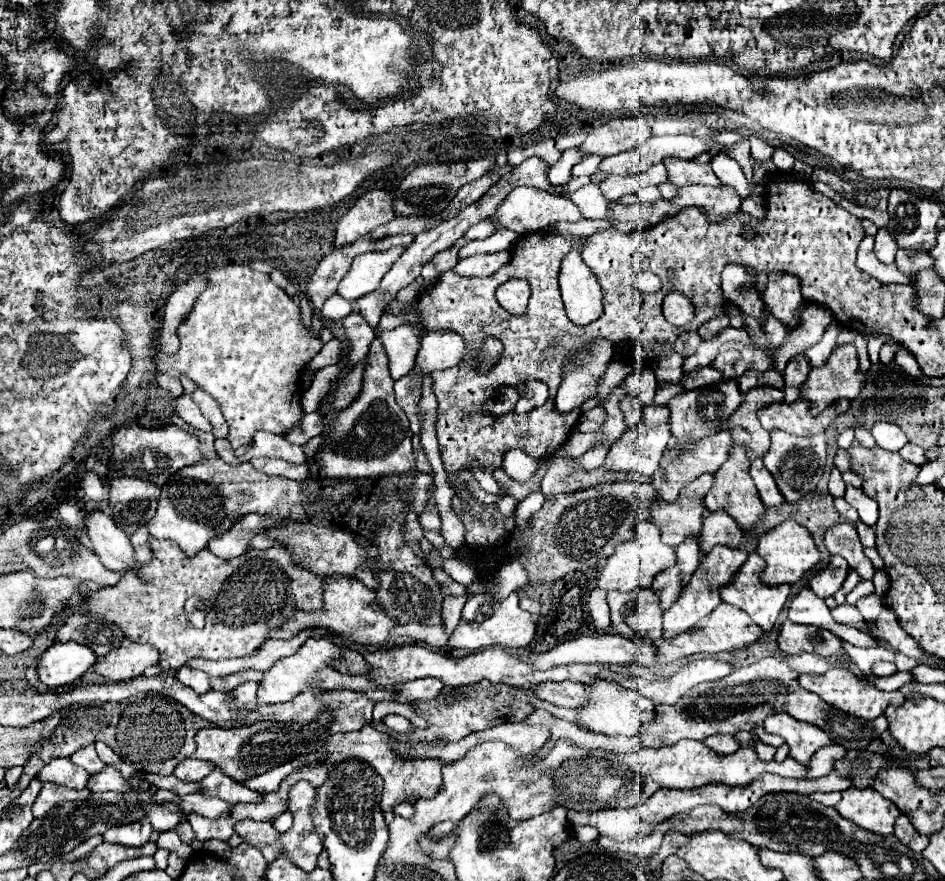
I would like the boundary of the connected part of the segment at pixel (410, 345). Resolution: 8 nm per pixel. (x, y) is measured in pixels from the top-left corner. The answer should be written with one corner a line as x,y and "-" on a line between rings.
400,325
392,331
378,331
386,355
390,359
390,375
394,381
402,379
414,369
416,353
420,349
420,337
410,325

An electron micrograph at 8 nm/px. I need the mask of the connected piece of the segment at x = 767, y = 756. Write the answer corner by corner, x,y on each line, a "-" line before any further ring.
754,739
754,747
756,747
756,752
761,759
768,761
774,758
776,748
767,745
762,739

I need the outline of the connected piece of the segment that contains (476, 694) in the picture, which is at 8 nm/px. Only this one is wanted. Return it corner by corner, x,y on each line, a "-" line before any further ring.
478,681
464,687
442,687
440,695
430,701
420,701
416,713
426,717
430,721
428,729
414,729
408,735
398,735
400,739
414,739
414,741
460,741
470,733
486,731
494,725
512,723
512,721
524,721
532,711
534,705
530,703
530,697
534,697
534,691
522,691
516,687
506,685
492,685
490,681

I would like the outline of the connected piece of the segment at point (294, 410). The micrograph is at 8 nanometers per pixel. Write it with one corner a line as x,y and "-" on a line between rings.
228,265
222,269
206,271
208,287
198,295
192,311
182,319
176,333
180,339
180,349
172,355
158,353
156,367
160,373
178,377
186,373
208,391
220,405
222,415
230,427
228,441
234,449
248,445
256,431
288,433
300,419
300,395
298,385
304,365
322,349
322,341
310,335
310,329
300,323
300,307
288,297
280,287
272,283
266,273
258,273
248,265

